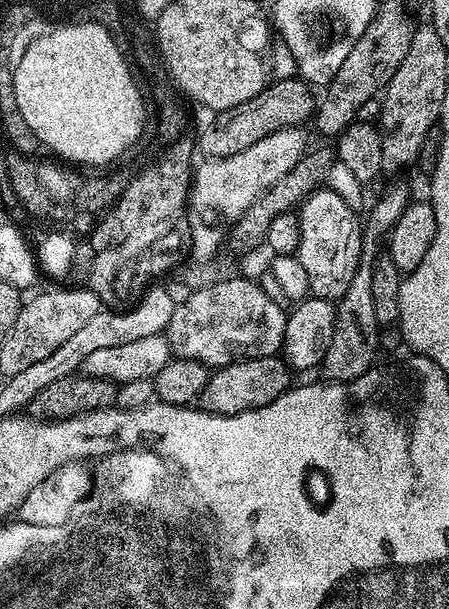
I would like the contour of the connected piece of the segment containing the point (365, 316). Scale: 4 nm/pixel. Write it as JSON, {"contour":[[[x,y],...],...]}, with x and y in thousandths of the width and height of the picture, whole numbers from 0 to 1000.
{"contour":[[[869,304],[851,317],[851,325],[822,338],[824,351],[811,356],[806,373],[806,433],[793,452],[784,452],[784,465],[775,465],[775,478],[755,488],[744,516],[748,530],[739,544],[739,563],[731,563],[731,576],[713,601],[715,611],[739,626],[782,626],[811,616],[835,598],[833,585],[842,580],[842,545],[846,535],[837,524],[837,509],[829,498],[829,445],[831,432],[853,414],[855,397],[866,391],[873,373],[918,328],[913,310],[904,304]]]}

